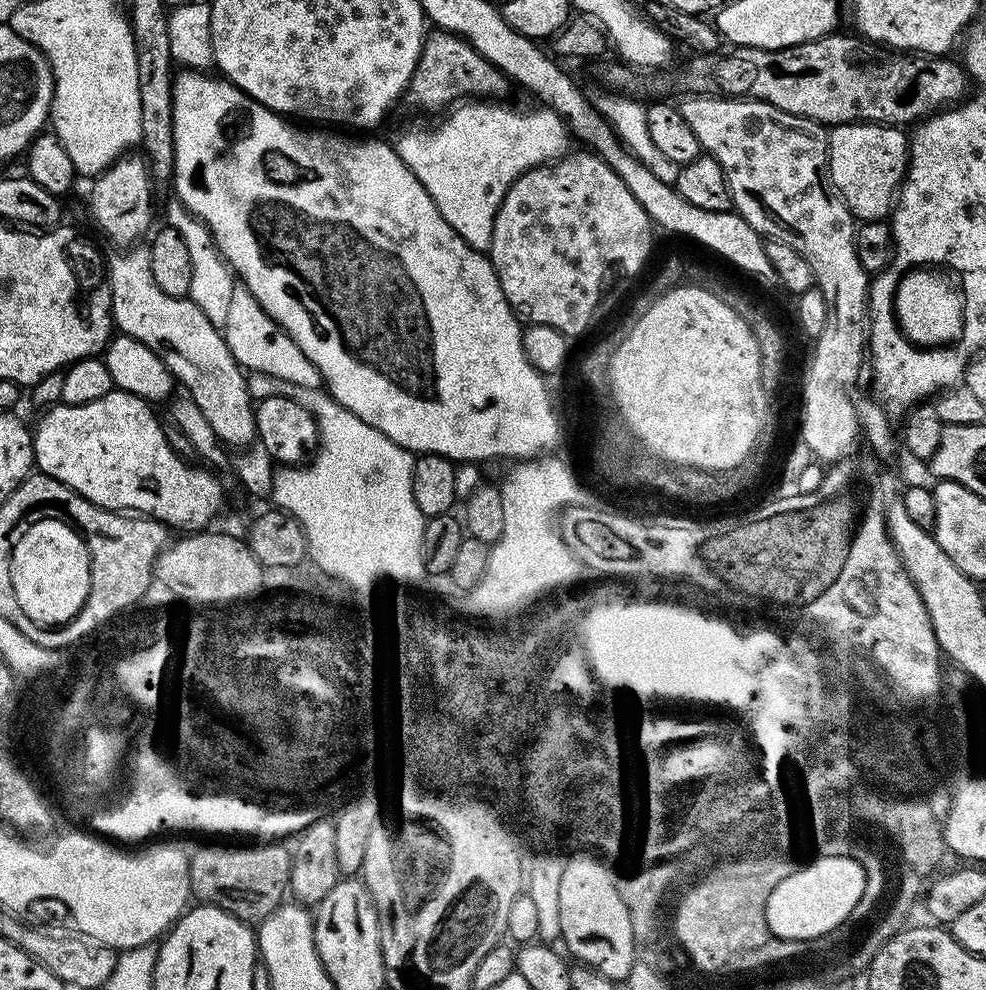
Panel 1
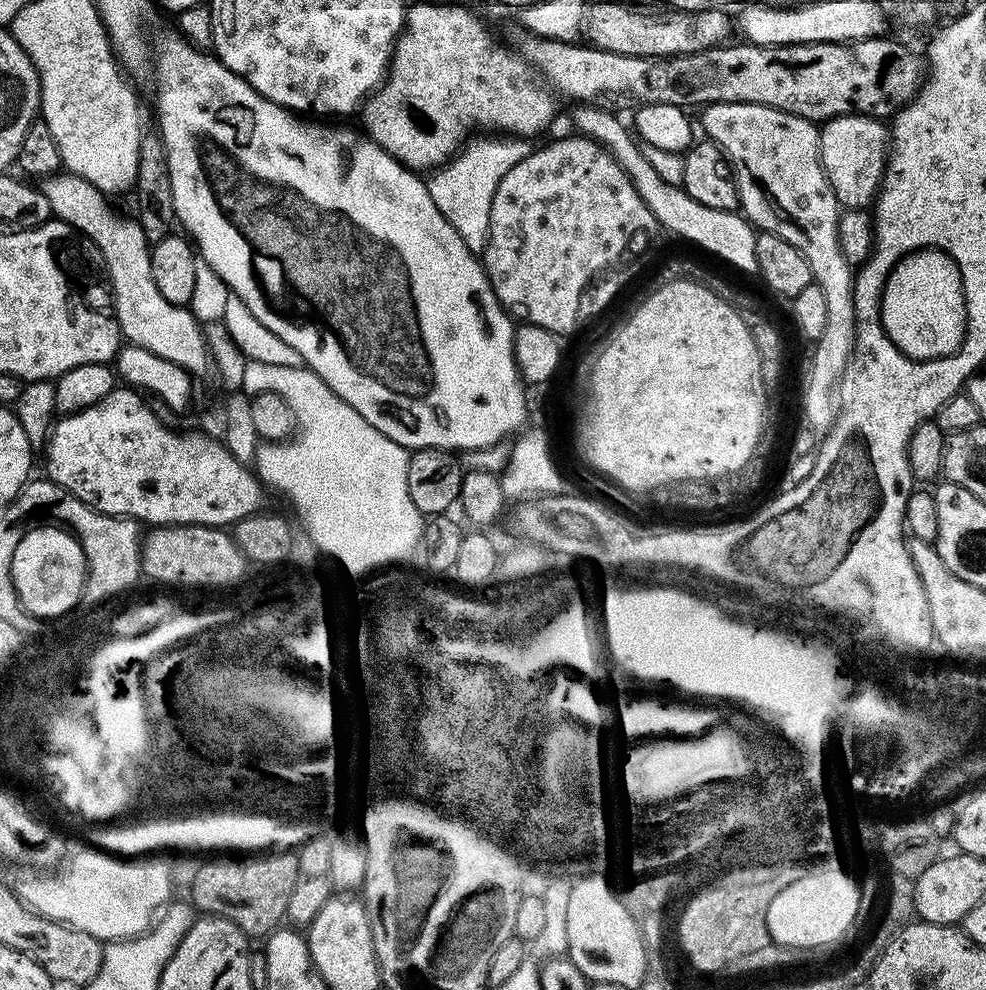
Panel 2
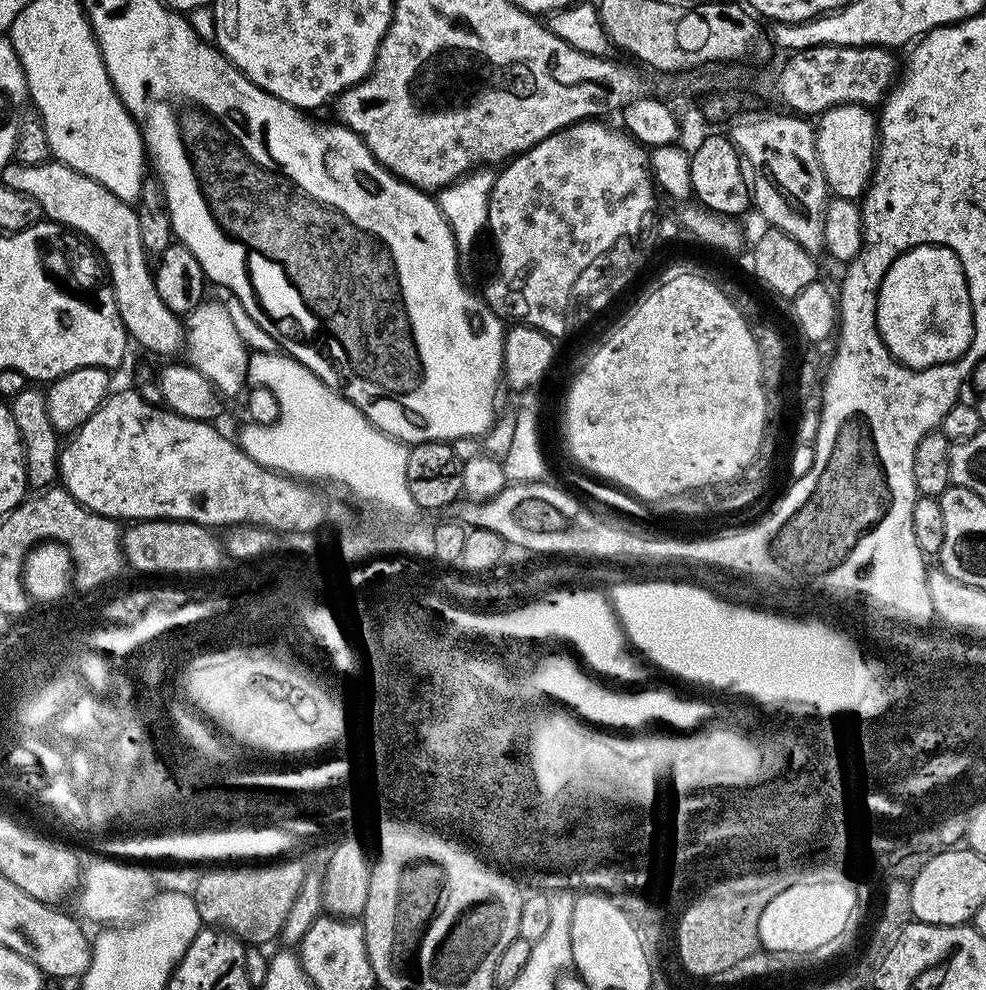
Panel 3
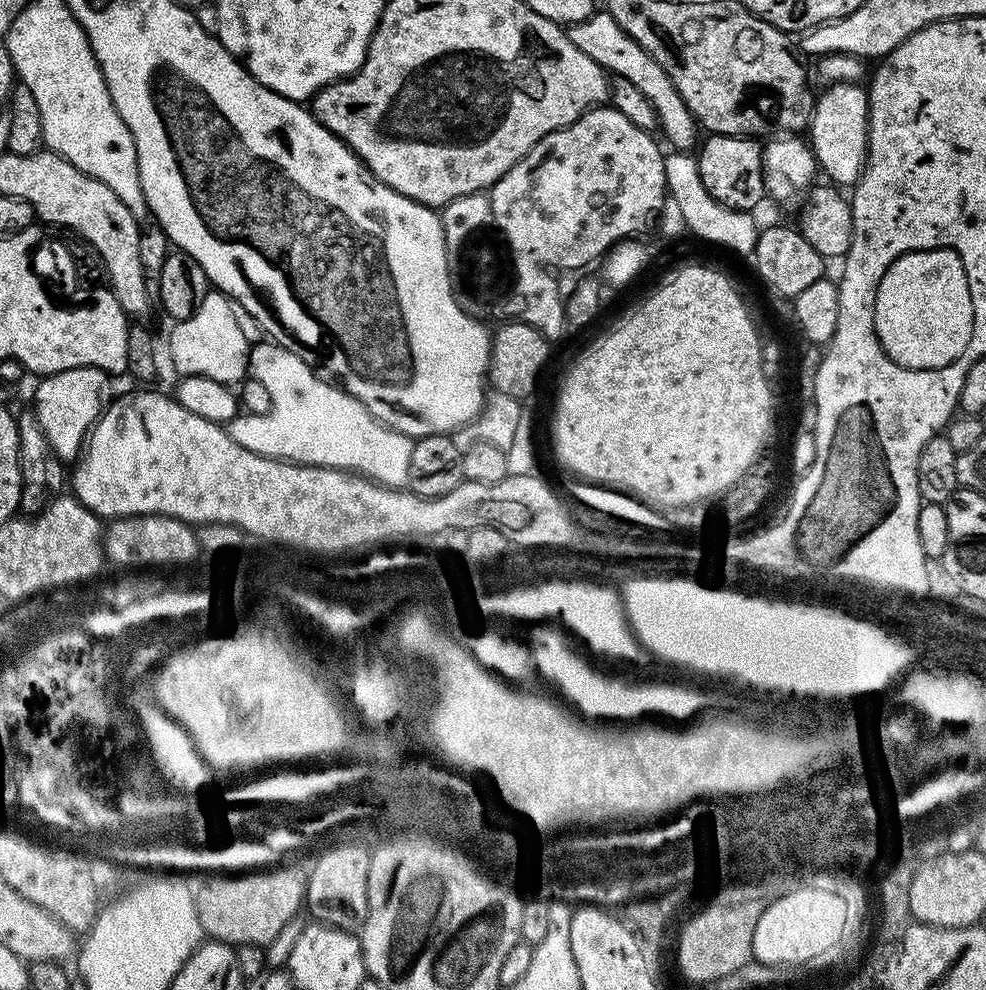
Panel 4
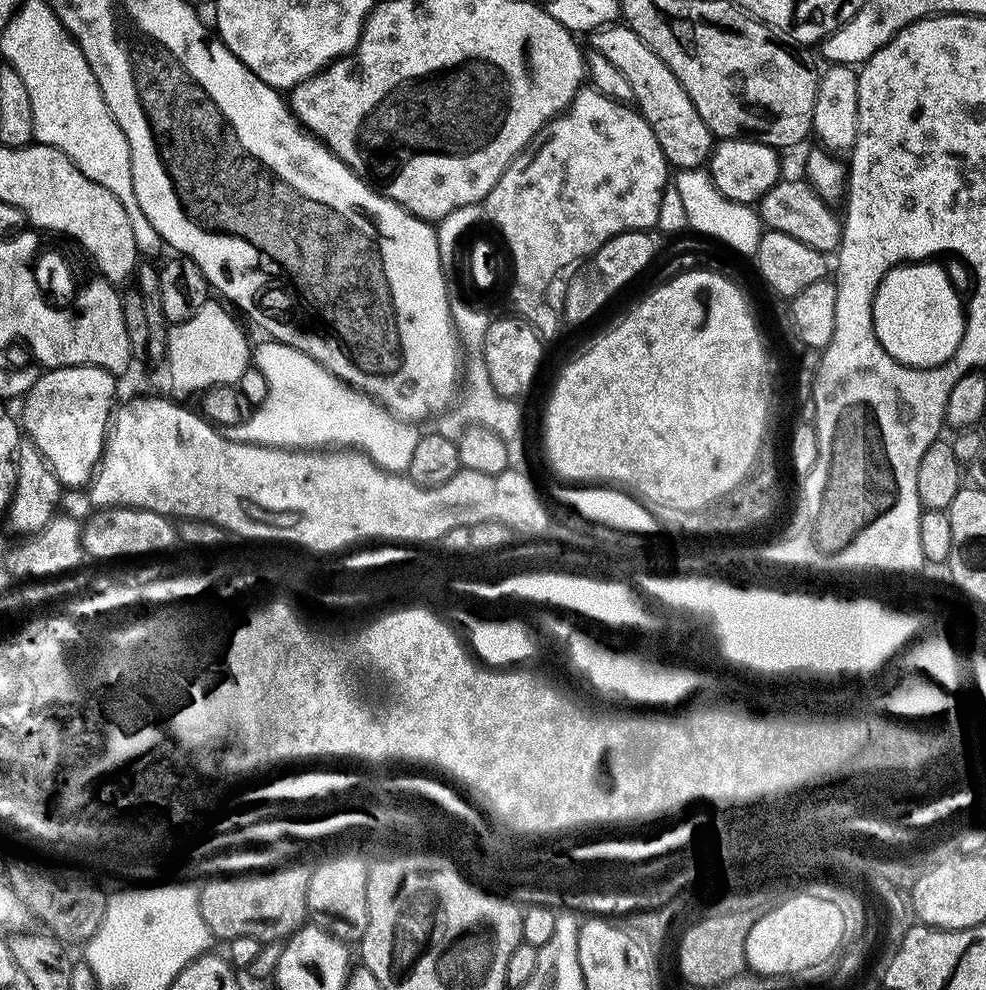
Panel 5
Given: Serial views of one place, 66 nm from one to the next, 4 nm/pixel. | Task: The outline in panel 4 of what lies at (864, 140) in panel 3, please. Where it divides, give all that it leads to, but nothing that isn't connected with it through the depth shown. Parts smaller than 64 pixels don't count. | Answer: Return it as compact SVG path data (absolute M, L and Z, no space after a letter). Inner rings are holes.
M830 84L823 91L821 96L819 93L815 97L812 106L812 120L807 126L806 136L823 175L825 172L829 176L827 179L833 185L852 186L860 179L864 169L864 160L868 157L868 94L860 84Z

